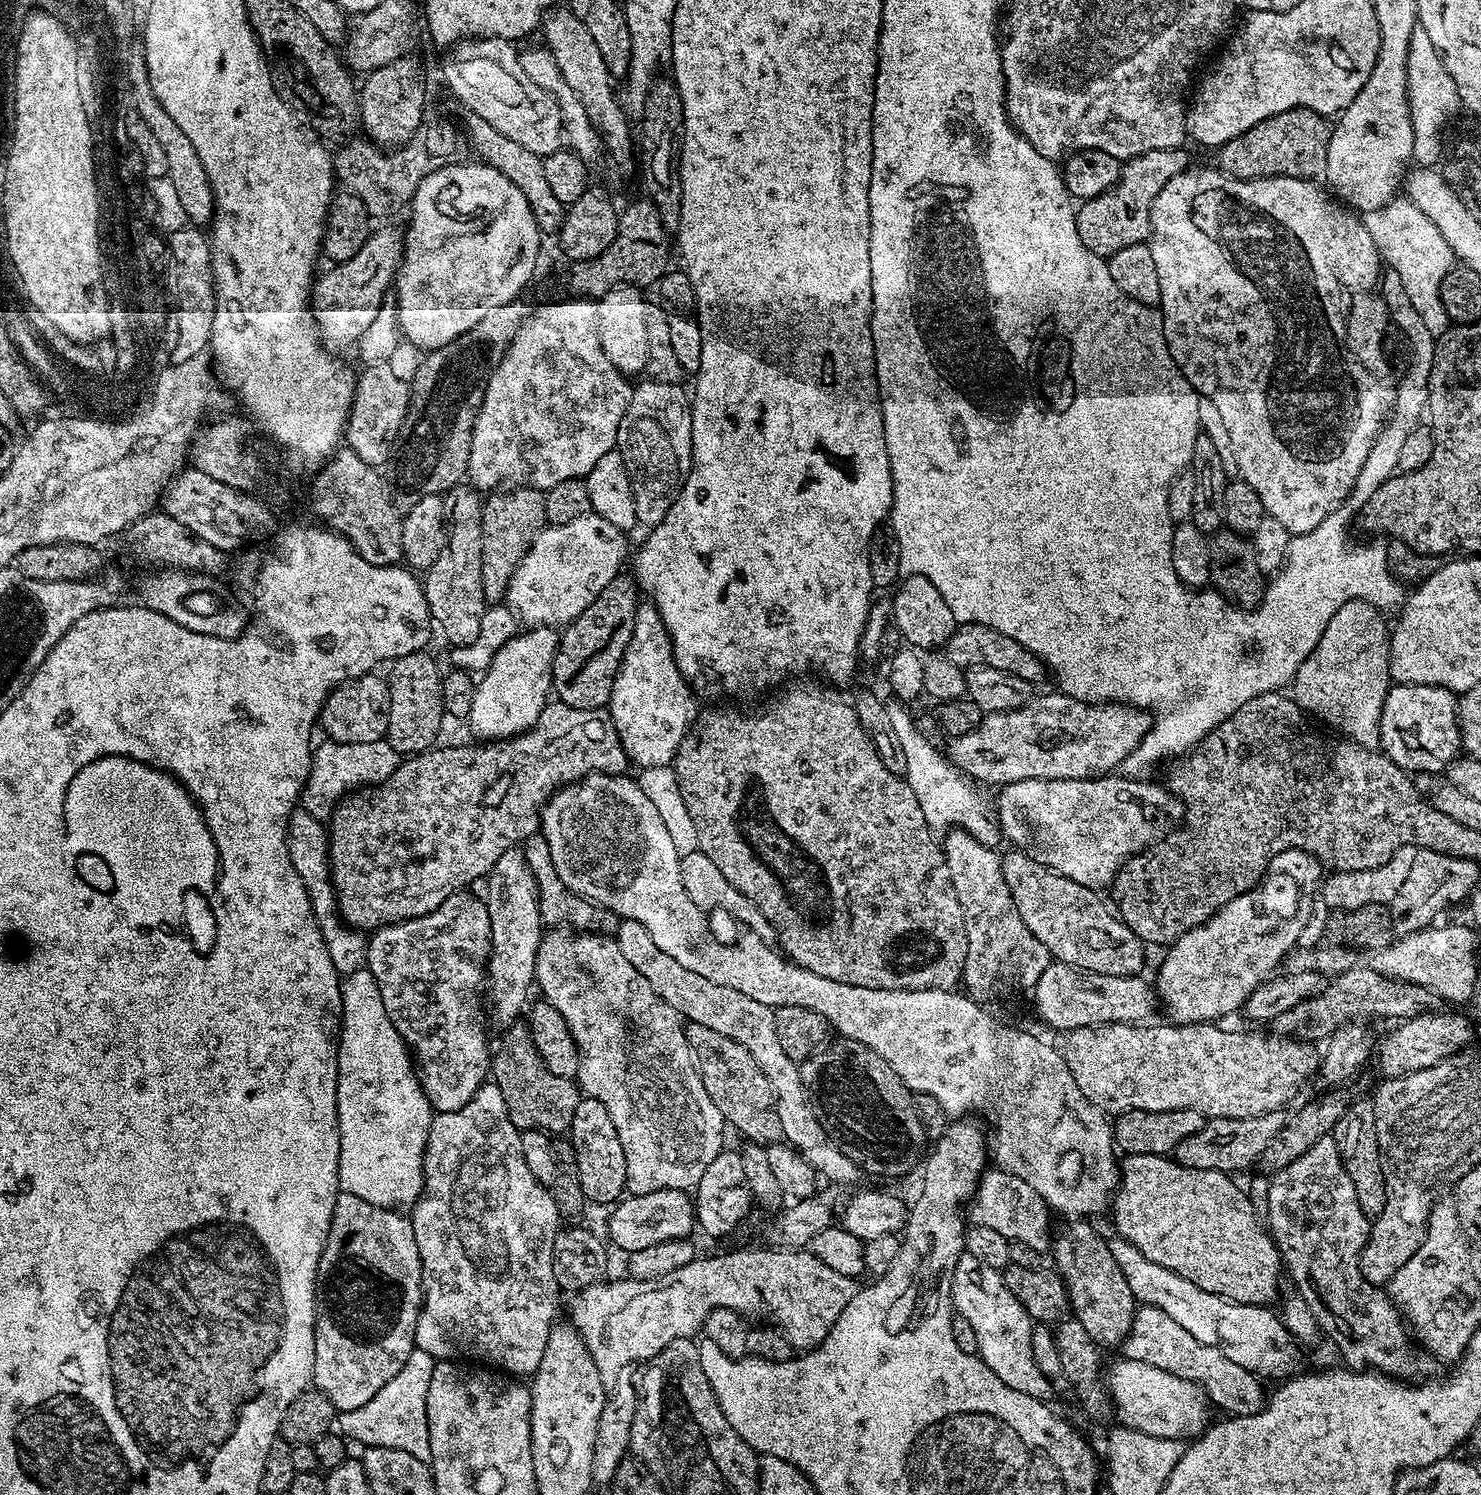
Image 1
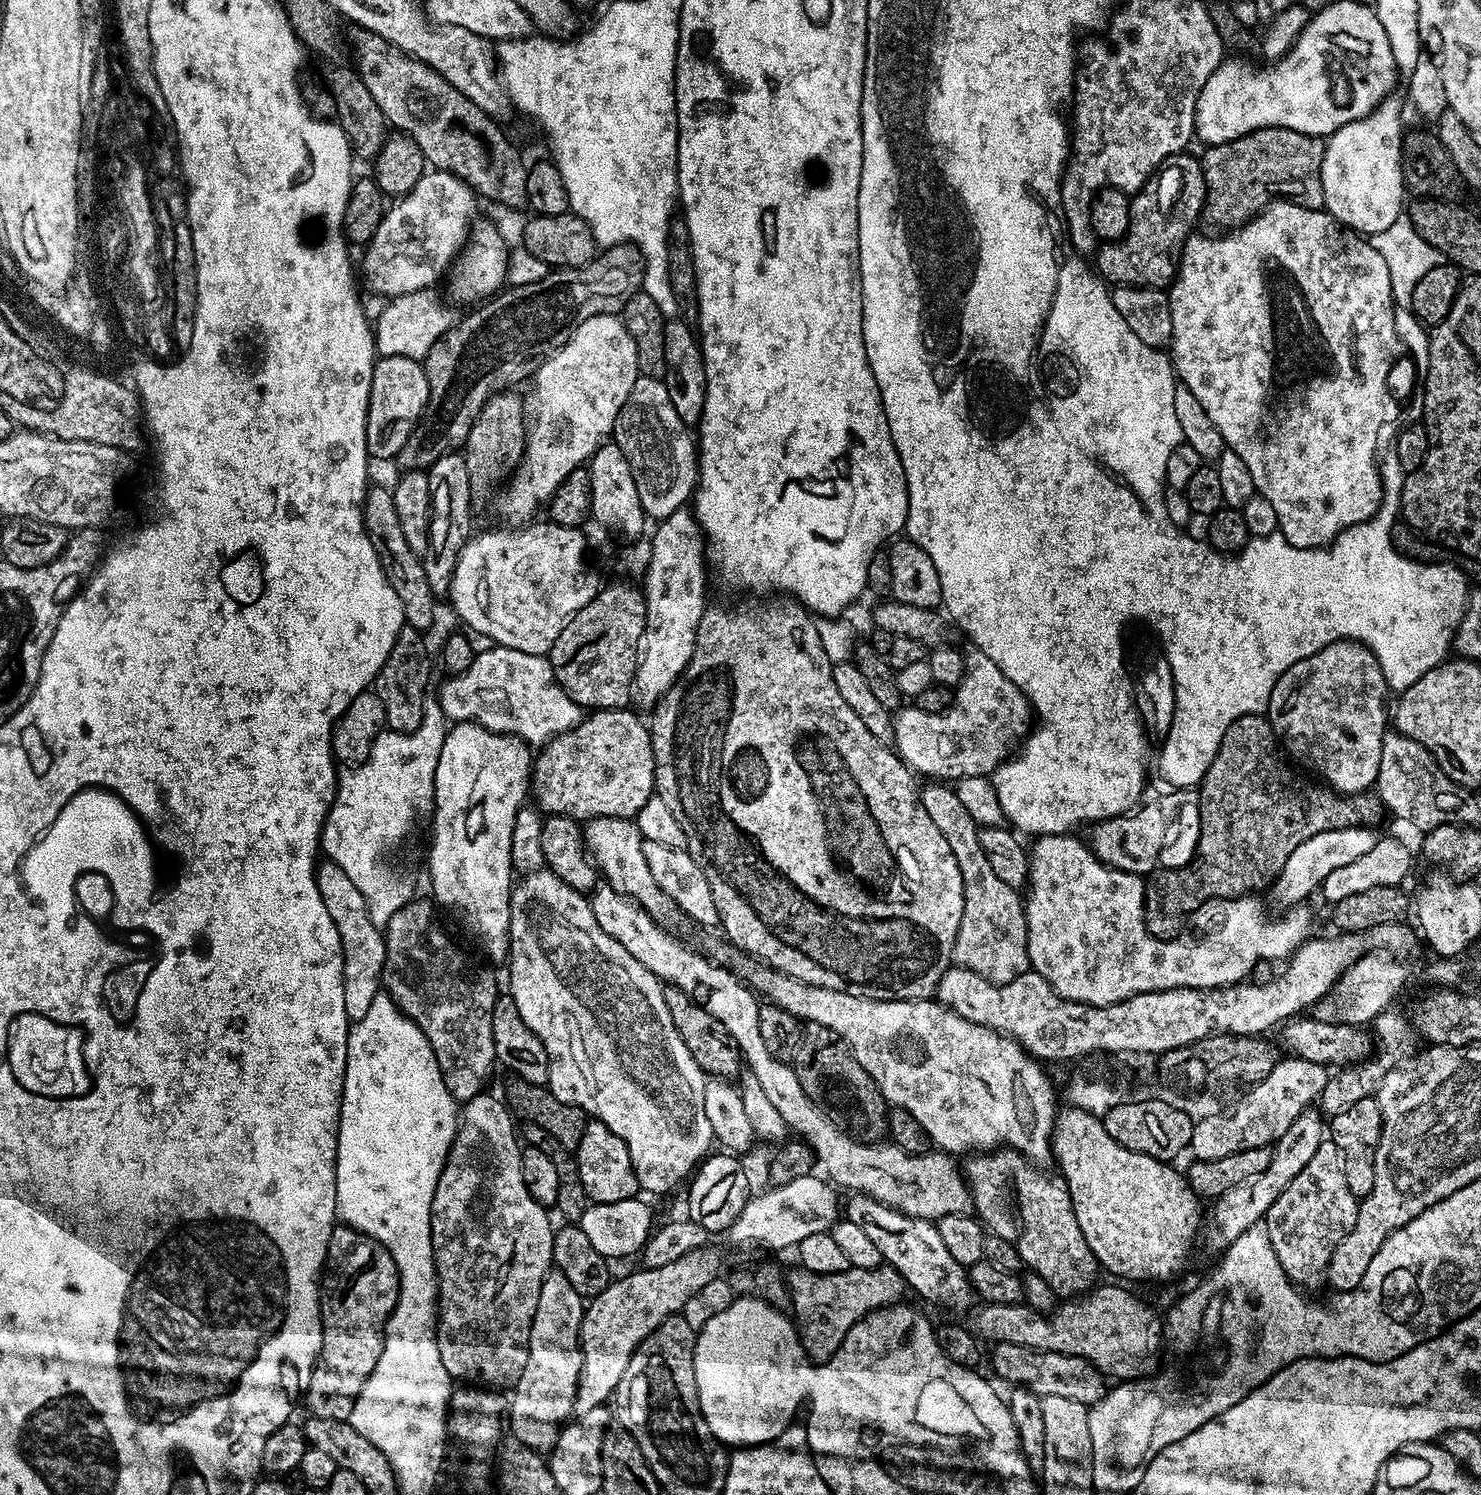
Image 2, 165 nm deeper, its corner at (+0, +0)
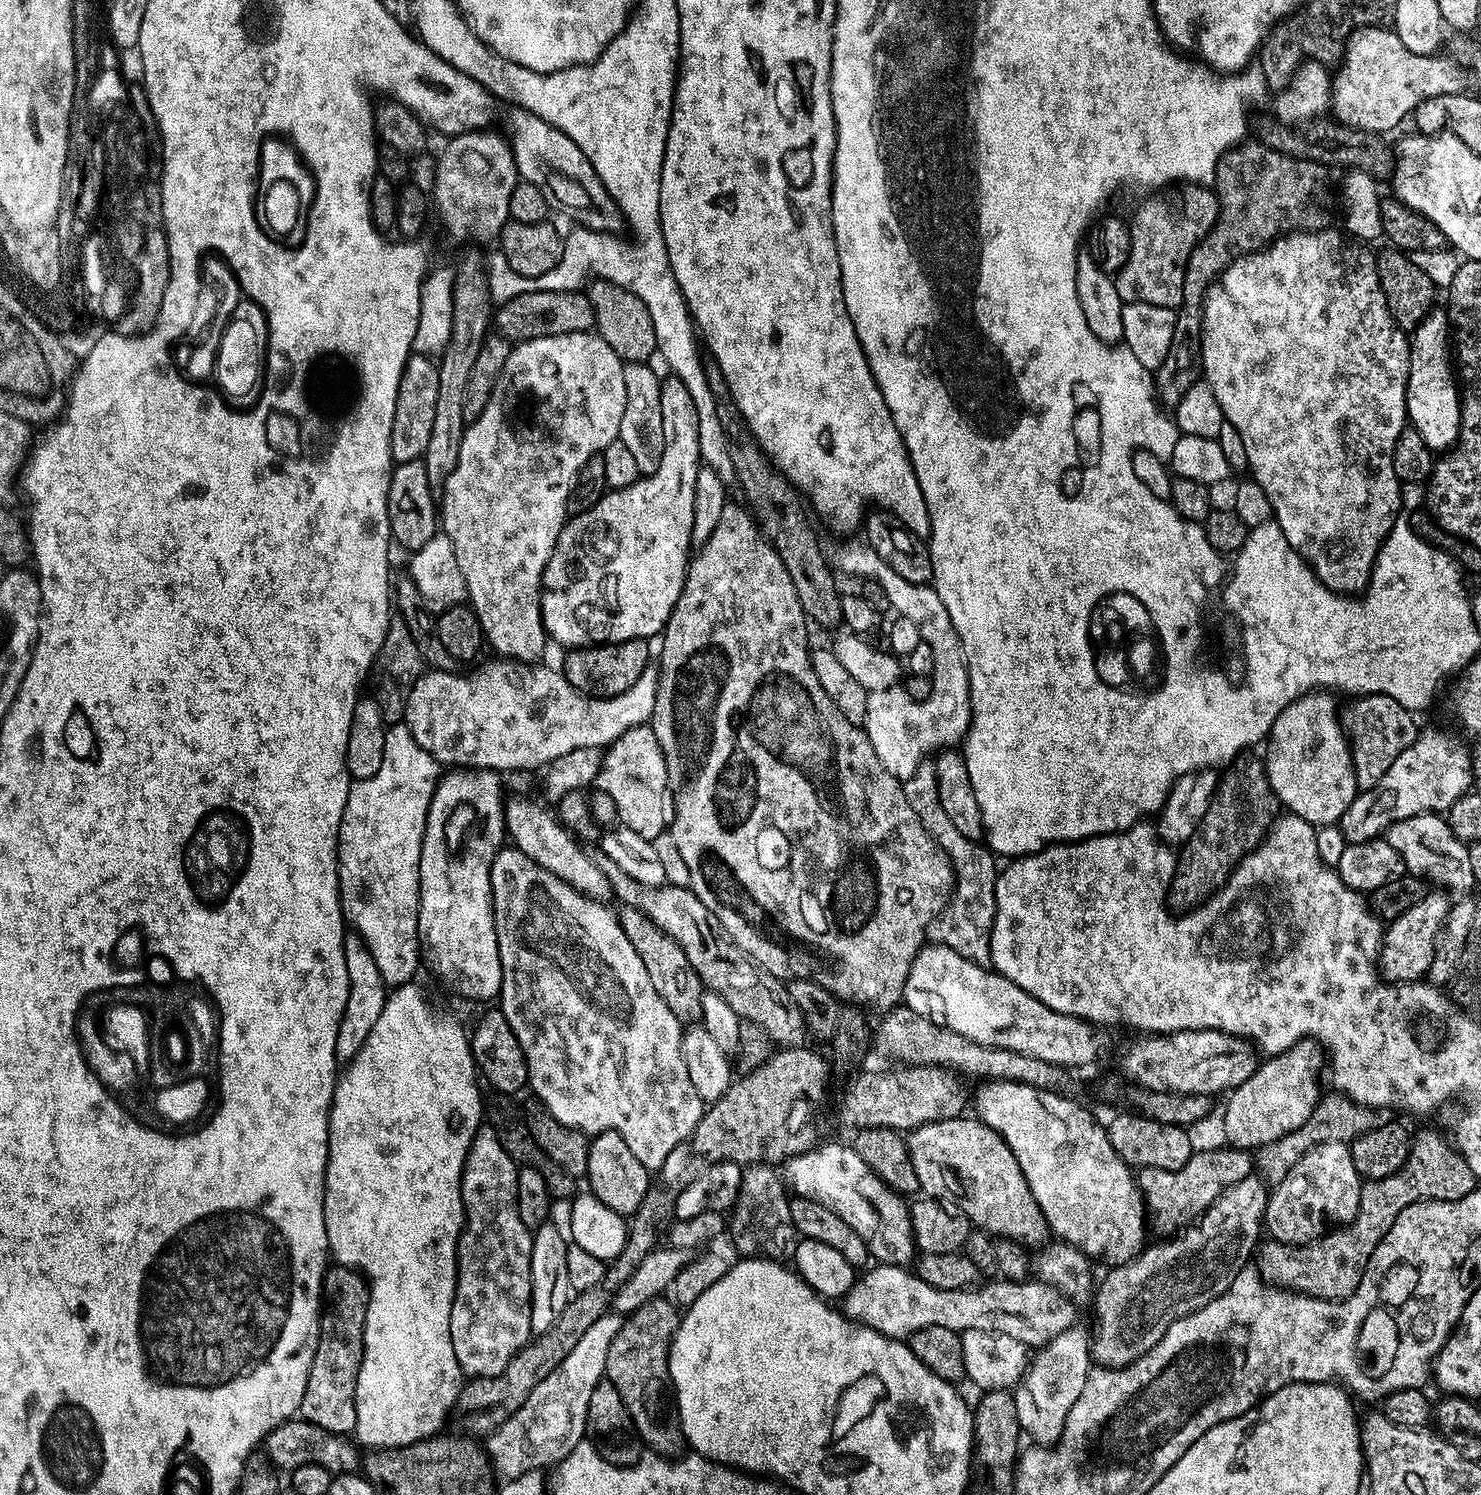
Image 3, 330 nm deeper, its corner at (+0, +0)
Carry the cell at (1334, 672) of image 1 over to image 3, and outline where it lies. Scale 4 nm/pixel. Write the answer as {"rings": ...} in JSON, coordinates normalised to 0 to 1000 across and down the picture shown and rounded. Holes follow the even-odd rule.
{"rings":[[[887,462],[871,470],[871,472],[868,472],[868,475],[866,475],[863,480],[860,480],[860,486],[855,493],[856,501],[852,504],[853,517],[862,534],[872,545],[879,547],[887,553],[904,551],[912,536],[914,536],[917,530],[911,494],[905,484],[903,474],[902,476],[902,468],[899,466],[901,465],[897,462]]]}

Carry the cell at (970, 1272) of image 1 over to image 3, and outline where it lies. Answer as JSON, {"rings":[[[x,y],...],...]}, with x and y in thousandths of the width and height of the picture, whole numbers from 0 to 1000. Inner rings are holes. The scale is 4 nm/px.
{"rings":[[[556,765],[535,773],[528,781],[528,787],[534,797],[542,801],[547,801],[558,809],[563,809],[569,817],[579,823],[579,828],[585,831],[589,843],[596,845],[612,846],[616,842],[616,815],[613,814],[614,806],[608,798],[599,795],[582,777],[577,767],[570,765]]]}

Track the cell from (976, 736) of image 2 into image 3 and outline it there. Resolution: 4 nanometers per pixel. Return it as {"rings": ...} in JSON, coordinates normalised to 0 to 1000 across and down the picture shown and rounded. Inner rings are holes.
{"rings":[[[578,360],[571,361],[573,361],[571,364],[566,365],[562,371],[560,369],[560,377],[562,381],[565,383],[569,384],[571,383],[571,385],[578,385],[577,387],[581,388],[593,389],[593,392],[596,392],[596,395],[598,395],[600,407],[602,409],[604,408],[603,410],[606,413],[613,413],[615,416],[619,417],[623,428],[627,430],[628,435],[630,435],[629,464],[628,467],[618,468],[614,467],[614,464],[612,464],[610,459],[606,459],[587,463],[585,470],[585,480],[582,485],[583,490],[587,494],[587,496],[590,499],[590,504],[593,504],[593,510],[596,510],[596,512],[598,512],[598,515],[601,515],[601,518],[604,518],[610,523],[617,518],[619,514],[625,507],[629,506],[635,502],[645,501],[654,492],[654,486],[656,482],[654,442],[651,440],[651,435],[648,431],[647,424],[643,421],[641,411],[639,410],[639,405],[636,405],[636,400],[633,400],[631,393],[629,390],[612,389],[612,387],[609,387],[609,384],[601,381],[601,379],[598,379],[598,376],[596,376],[594,371],[589,367],[588,363],[584,363],[583,361],[581,361],[582,362],[575,361]]]}

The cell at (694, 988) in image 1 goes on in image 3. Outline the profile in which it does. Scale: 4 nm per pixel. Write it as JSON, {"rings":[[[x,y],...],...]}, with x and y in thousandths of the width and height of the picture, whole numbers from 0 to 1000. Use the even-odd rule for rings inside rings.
{"rings":[[[342,533],[340,539],[340,553],[350,569],[371,582],[371,585],[379,587],[379,590],[382,590],[394,599],[406,603],[414,601],[413,593],[409,589],[409,585],[406,585],[406,582],[404,582],[404,579],[400,578],[399,572],[396,569],[394,570],[392,568],[394,567],[392,563],[390,562],[373,544],[372,546],[366,538],[361,538],[358,533]]]}

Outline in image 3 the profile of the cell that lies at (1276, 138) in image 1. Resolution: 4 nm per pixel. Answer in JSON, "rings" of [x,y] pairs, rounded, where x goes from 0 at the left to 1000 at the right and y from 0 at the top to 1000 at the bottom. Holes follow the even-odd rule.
{"rings":[[[848,92],[841,93],[825,103],[825,106],[821,109],[820,121],[821,134],[824,138],[821,151],[805,166],[798,186],[798,202],[793,207],[793,213],[787,225],[789,233],[787,234],[783,244],[779,246],[781,266],[787,274],[793,274],[798,269],[798,266],[801,266],[801,261],[811,256],[810,221],[813,215],[813,200],[817,191],[822,189],[824,183],[836,173],[856,165],[864,158],[869,158],[871,155],[890,155],[896,153],[899,147],[899,123],[897,121],[897,115],[897,113],[890,107],[876,107],[874,104],[870,104],[856,96],[851,96]]]}

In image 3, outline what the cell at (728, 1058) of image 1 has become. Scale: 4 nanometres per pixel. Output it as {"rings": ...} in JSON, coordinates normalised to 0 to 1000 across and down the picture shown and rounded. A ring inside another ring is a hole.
{"rings":[[[419,607],[417,615],[423,627],[425,627],[425,633],[431,635],[431,641],[433,641],[433,646],[436,646],[436,652],[439,654],[442,662],[444,662],[444,668],[450,670],[452,677],[457,680],[460,685],[469,685],[473,682],[474,668],[477,663],[477,659],[473,653],[466,646],[466,641],[460,638],[460,633],[452,627],[442,617],[428,607]]]}

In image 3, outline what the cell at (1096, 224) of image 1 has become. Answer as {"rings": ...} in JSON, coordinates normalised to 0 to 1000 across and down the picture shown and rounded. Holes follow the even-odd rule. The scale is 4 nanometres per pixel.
{"rings":[[[799,123],[795,125],[794,136],[786,134],[775,140],[770,139],[763,147],[764,167],[760,175],[753,183],[755,199],[760,203],[771,203],[793,207],[798,202],[798,186],[805,166],[809,163],[822,146],[821,129],[812,123]]]}

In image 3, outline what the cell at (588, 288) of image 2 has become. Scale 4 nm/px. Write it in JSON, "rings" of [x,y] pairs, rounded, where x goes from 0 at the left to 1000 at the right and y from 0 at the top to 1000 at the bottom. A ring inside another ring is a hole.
{"rings":[[[363,194],[350,197],[340,201],[334,209],[334,219],[344,229],[360,227],[367,225],[384,225],[388,222],[399,222],[401,219],[400,205],[394,195],[369,195]]]}

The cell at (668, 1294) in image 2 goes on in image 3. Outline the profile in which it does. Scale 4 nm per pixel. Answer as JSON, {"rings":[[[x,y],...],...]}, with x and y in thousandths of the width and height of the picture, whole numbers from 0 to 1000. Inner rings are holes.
{"rings":[[[409,878],[406,880],[403,884],[401,884],[396,890],[396,892],[393,892],[393,895],[390,896],[388,902],[382,906],[382,908],[358,931],[355,938],[346,942],[340,948],[342,950],[330,962],[330,966],[328,965],[328,971],[334,985],[336,984],[338,987],[338,988],[346,989],[354,985],[367,982],[369,979],[375,980],[381,977],[384,974],[384,970],[395,961],[398,934],[401,931],[401,928],[409,921],[409,906],[411,905],[412,899],[417,894],[417,890],[419,889],[421,884],[421,881],[418,878]]]}

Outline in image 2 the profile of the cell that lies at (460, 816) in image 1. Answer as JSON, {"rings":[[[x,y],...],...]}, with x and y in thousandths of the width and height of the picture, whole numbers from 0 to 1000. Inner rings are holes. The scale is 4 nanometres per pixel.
{"rings":[[[409,474],[407,475],[400,476],[399,478],[395,478],[392,481],[390,486],[388,486],[384,490],[381,490],[378,492],[370,496],[364,501],[363,505],[361,508],[359,515],[359,521],[358,522],[358,530],[361,533],[361,537],[364,538],[368,544],[374,546],[385,546],[390,550],[396,550],[400,546],[417,546],[421,548],[428,547],[433,542],[433,539],[436,539],[436,536],[443,529],[443,510],[442,510],[442,502],[440,501],[440,491],[437,484],[435,484],[431,480],[424,474]]]}

